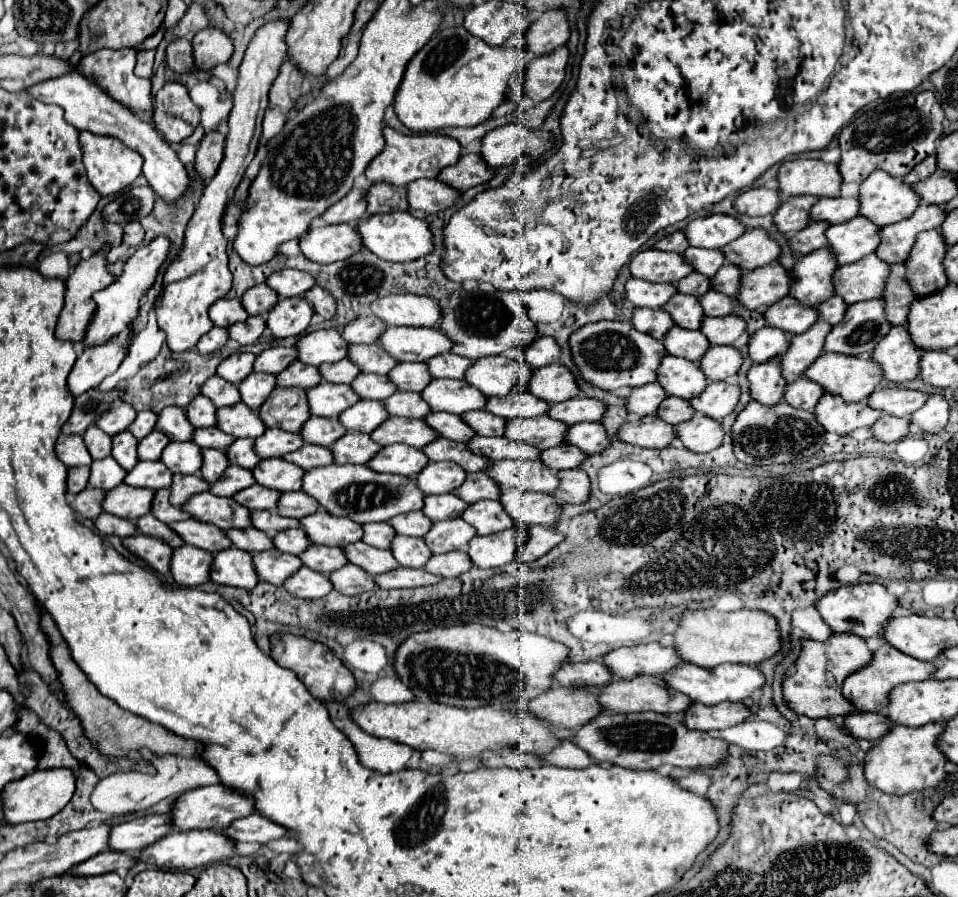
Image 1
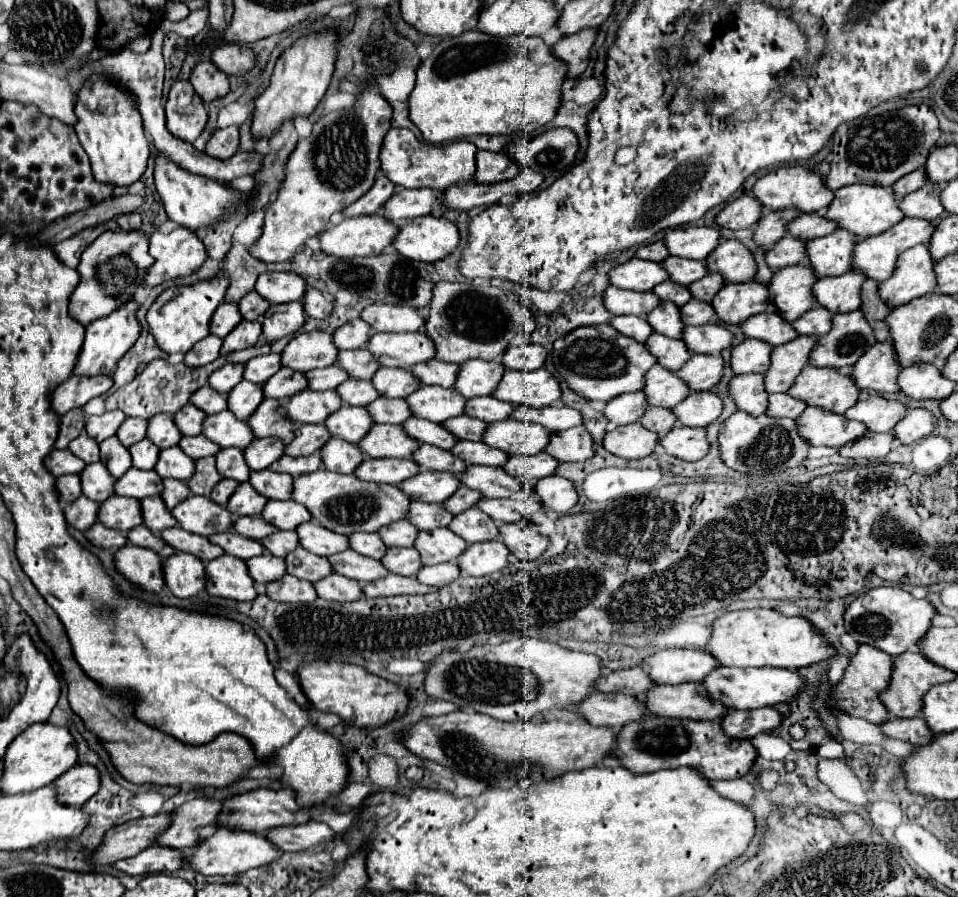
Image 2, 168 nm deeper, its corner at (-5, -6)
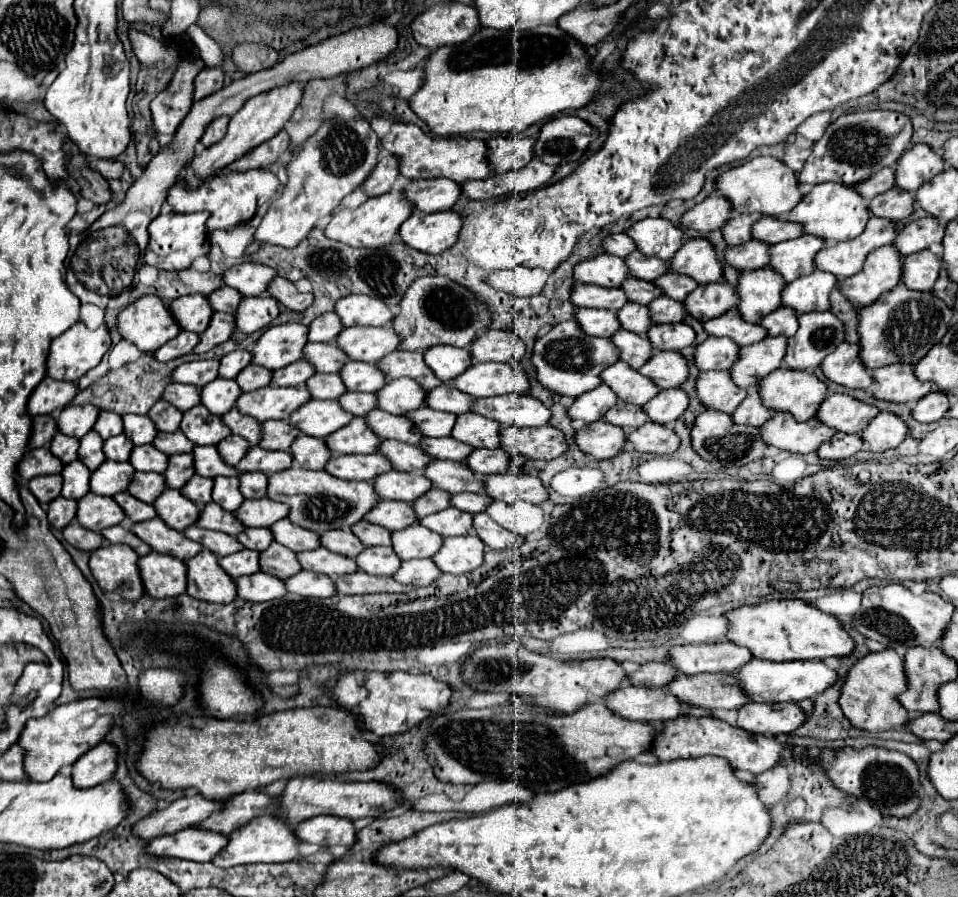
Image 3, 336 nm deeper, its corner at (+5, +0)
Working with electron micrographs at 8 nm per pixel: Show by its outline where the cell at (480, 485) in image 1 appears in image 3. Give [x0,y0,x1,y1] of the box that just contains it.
[414,487,452,517]

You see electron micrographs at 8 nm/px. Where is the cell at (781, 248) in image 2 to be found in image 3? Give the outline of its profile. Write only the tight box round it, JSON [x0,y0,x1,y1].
[726,239,770,271]

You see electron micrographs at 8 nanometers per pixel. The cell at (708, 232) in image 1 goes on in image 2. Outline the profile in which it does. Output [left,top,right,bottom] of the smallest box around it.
[664,225,720,261]

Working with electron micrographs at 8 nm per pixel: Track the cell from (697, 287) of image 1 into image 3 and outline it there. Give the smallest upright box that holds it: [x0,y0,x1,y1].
[622,277,662,305]

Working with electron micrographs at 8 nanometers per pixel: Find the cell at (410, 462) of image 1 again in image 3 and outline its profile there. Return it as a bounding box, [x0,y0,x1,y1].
[326,453,392,481]

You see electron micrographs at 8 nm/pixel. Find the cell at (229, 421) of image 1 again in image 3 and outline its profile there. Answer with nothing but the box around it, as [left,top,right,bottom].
[180,405,230,446]

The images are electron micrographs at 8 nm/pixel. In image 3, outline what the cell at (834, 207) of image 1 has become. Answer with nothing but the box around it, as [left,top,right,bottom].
[752,215,804,245]

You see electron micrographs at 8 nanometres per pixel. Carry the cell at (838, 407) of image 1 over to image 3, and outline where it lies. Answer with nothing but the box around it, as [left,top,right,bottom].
[760,411,836,453]

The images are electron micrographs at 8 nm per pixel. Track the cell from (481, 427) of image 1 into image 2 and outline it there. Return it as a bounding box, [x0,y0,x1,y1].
[440,415,486,441]

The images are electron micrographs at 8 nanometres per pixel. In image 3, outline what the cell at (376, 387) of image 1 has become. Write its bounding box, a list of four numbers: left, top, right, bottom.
[306,373,348,399]

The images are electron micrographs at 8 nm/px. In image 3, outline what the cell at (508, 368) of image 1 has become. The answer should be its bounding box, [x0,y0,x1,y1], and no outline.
[424,345,472,385]

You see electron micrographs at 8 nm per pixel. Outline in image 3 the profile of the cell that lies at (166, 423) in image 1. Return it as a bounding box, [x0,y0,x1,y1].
[124,415,158,445]

